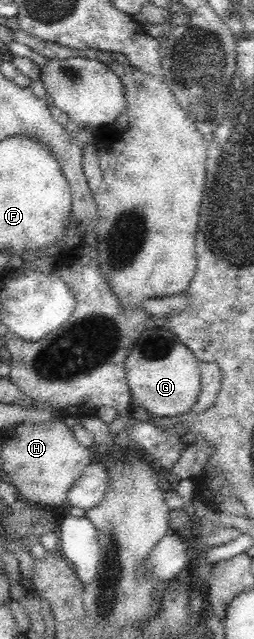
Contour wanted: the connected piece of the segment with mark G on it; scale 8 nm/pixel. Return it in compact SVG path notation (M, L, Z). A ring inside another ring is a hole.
M149 322L132 344L126 363L126 380L131 397L152 417L180 417L188 413L201 392L201 361L166 327Z

